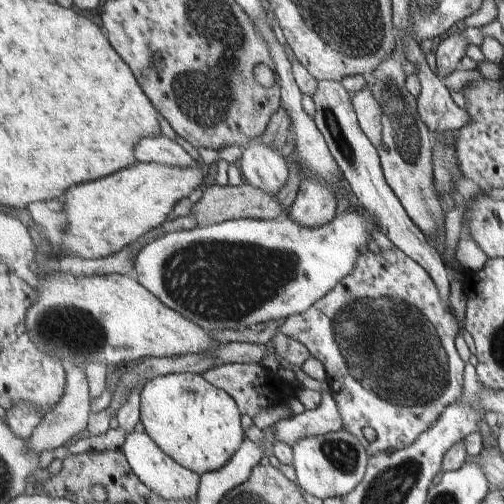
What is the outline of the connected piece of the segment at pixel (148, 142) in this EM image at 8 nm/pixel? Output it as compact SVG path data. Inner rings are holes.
M165 134L144 138L136 148L136 156L140 163L157 163L167 166L198 166L199 164L182 144L168 138Z

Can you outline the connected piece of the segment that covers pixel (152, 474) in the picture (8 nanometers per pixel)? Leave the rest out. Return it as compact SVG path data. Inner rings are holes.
M147 431L130 434L122 450L141 482L144 482L159 496L164 496L166 499L198 501L202 476L166 454Z

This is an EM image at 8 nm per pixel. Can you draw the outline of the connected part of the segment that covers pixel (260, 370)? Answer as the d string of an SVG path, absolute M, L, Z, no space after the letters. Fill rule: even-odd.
M229 363L216 366L213 370L208 370L203 375L215 386L232 394L240 404L243 414L252 416L252 419L256 418L258 414L262 414L264 410L276 410L276 406L284 407L289 402L289 399L292 398L299 399L306 407L306 410L321 408L324 402L322 392L307 390L302 386L299 390L296 390L290 383L286 383L284 374L276 374L276 370L266 370L260 363ZM258 394L262 396L262 400L260 400L262 404L258 404ZM264 396L266 396L266 400L264 400Z

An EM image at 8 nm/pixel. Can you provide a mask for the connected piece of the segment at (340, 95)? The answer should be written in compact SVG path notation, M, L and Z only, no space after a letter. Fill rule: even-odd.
M319 81L318 92L314 94L314 100L317 106L315 120L324 134L334 158L342 168L353 198L376 216L376 220L382 228L382 234L394 244L395 248L402 250L404 254L424 267L428 274L431 274L436 286L439 286L440 298L444 302L450 302L451 277L447 266L444 264L440 252L430 243L422 230L410 220L410 216L406 214L400 200L387 184L380 164L380 150L362 129L356 105L348 88L344 86L344 82Z

